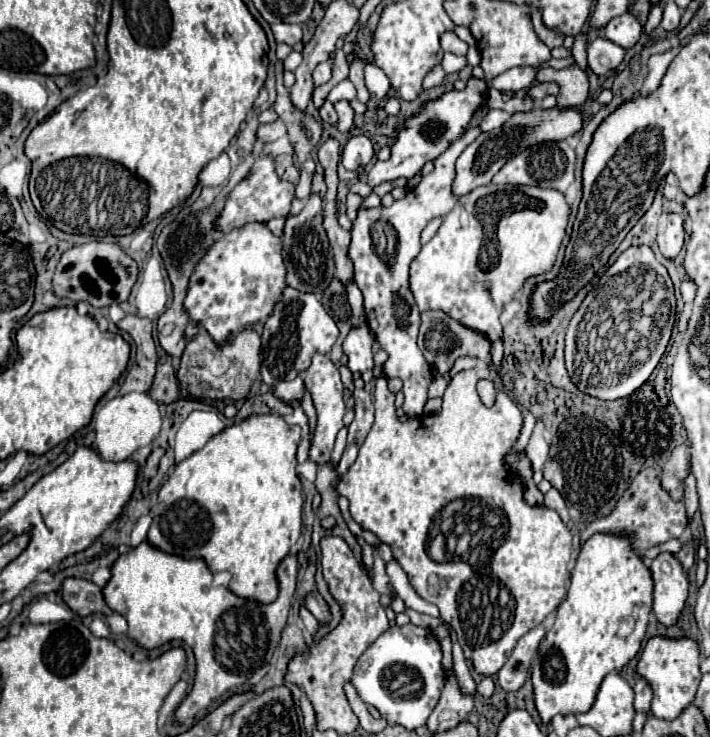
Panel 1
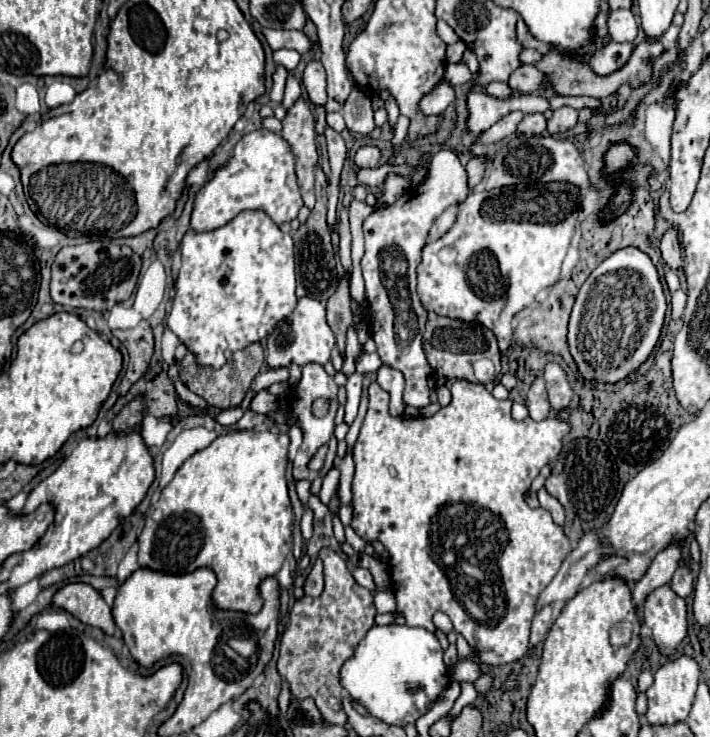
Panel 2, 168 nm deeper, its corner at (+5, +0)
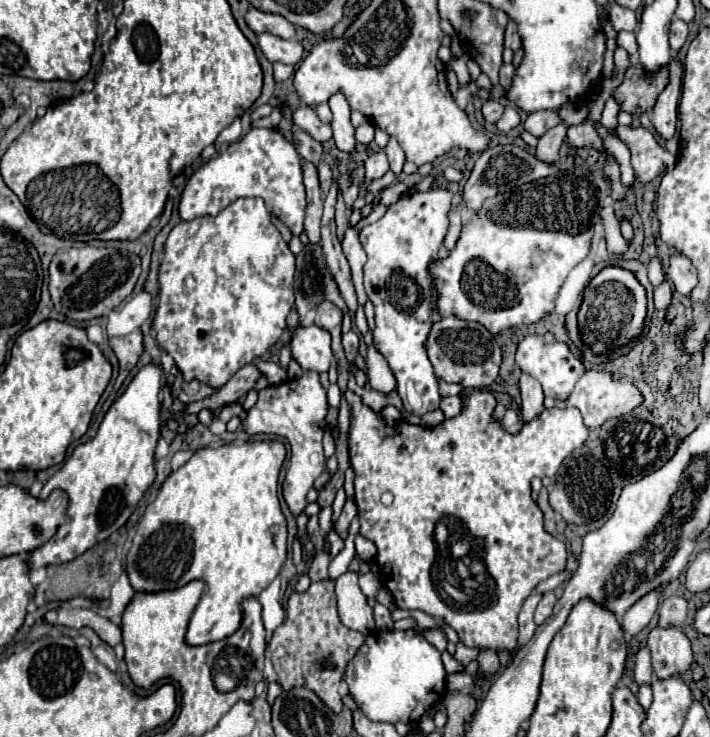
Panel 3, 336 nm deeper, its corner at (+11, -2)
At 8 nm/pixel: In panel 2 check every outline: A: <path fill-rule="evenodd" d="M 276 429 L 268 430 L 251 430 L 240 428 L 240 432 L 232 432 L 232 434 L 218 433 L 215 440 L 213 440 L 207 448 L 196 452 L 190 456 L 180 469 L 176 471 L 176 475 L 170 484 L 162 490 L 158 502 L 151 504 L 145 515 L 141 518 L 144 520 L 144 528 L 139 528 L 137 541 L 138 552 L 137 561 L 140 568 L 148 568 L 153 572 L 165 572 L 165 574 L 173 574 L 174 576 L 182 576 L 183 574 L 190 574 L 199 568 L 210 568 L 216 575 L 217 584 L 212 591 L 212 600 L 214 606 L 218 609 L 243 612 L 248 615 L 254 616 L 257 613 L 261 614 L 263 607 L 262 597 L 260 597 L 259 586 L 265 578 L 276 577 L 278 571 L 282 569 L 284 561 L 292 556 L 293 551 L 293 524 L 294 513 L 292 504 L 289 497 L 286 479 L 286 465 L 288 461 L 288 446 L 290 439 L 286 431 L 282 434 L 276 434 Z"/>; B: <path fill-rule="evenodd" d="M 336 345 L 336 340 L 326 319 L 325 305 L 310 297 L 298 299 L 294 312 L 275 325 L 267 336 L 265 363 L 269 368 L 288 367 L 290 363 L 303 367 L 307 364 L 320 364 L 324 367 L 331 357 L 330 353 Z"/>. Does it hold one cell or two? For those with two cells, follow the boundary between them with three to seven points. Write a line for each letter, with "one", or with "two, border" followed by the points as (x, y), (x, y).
A: one
B: one

